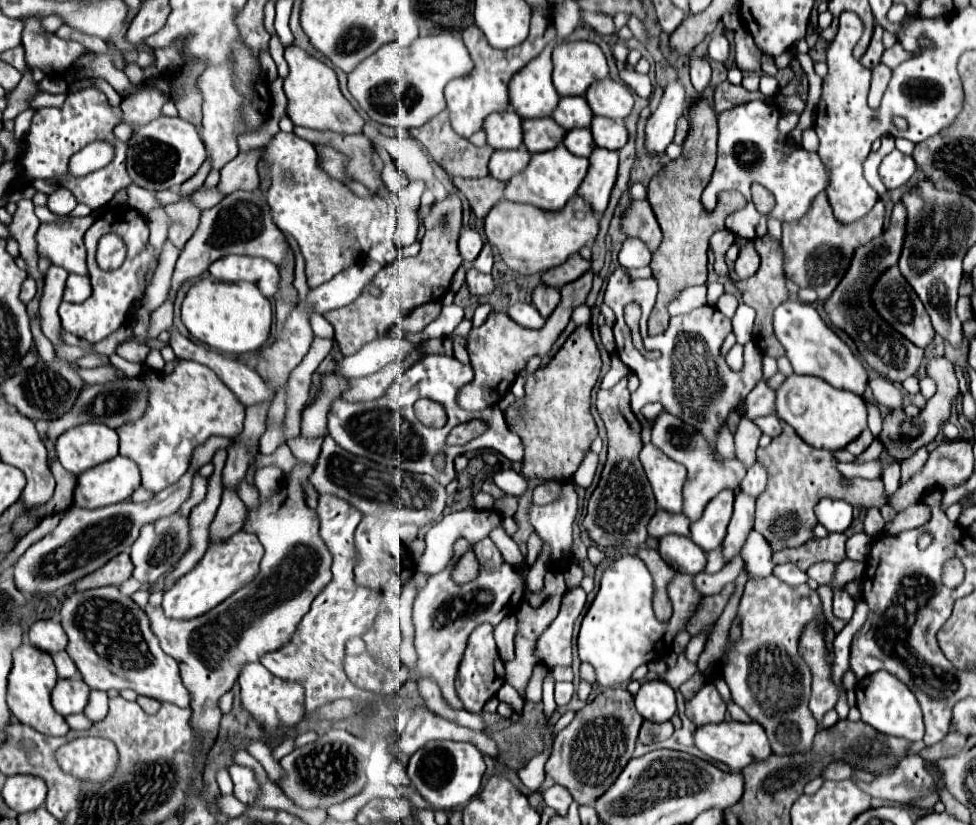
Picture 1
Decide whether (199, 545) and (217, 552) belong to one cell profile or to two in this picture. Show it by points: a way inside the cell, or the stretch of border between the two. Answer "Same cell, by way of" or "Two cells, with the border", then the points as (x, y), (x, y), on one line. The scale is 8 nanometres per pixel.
Two cells, with the border (178, 579), (179, 576), (186, 574), (191, 568), (195, 567), (199, 558), (203, 557), (203, 552), (206, 552), (209, 542)

